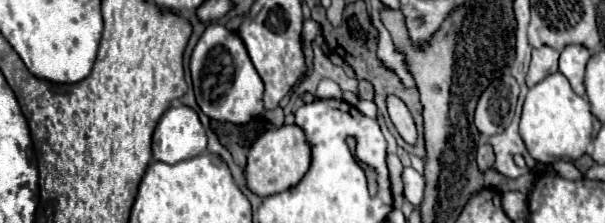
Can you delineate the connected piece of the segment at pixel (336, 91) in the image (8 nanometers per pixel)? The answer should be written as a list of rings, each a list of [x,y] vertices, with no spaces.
[[[320,81],[316,97],[320,97],[320,99],[344,99],[340,87],[334,81]]]

